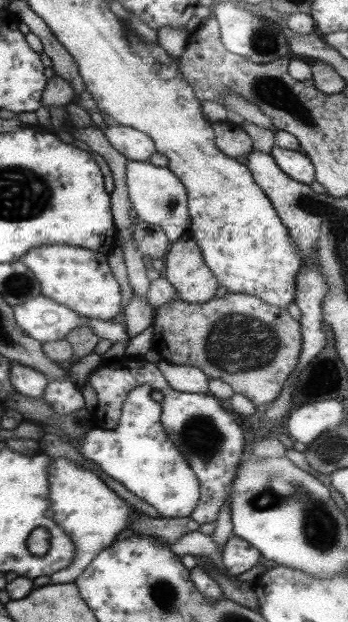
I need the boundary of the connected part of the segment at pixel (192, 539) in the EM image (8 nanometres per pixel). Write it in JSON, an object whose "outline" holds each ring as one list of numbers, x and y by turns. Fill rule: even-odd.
{"outline":[[198,530,181,535,177,542,169,545,169,549,179,558,185,555,193,558,207,556,215,566,221,567,221,550,217,550,217,544,211,536,201,534]]}

